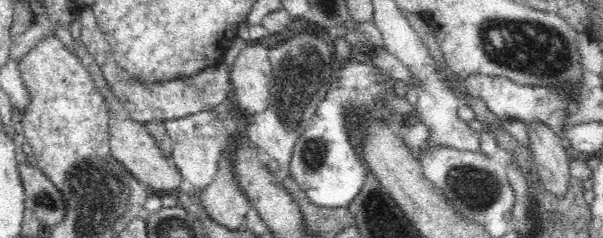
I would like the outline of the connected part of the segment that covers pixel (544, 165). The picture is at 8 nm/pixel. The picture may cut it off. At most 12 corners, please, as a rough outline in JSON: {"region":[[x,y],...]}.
{"region":[[543,122],[526,128],[537,179],[562,197],[572,177],[565,141]]}

